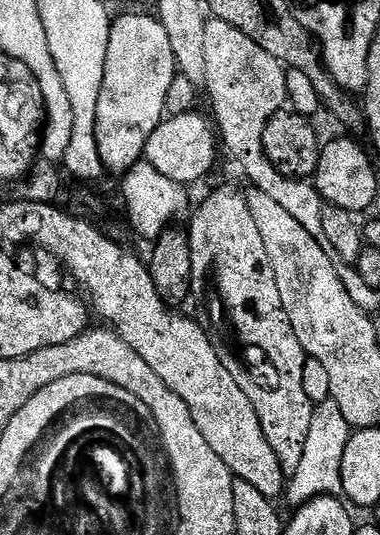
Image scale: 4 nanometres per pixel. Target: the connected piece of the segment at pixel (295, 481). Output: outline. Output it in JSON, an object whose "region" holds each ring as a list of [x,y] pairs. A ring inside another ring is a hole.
{"region":[[[332,400],[318,401],[314,405],[314,416],[311,419],[311,432],[304,445],[303,460],[299,463],[297,473],[292,475],[291,485],[287,490],[287,498],[293,501],[294,507],[302,506],[313,498],[337,496],[343,488],[343,452],[347,448],[347,440],[351,427],[343,420],[343,412],[339,412],[339,404]]]}

